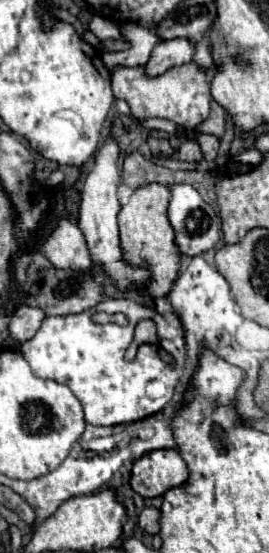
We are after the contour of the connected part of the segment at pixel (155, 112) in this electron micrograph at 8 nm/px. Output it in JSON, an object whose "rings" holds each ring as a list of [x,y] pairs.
{"rings":[[[194,61],[172,67],[156,77],[150,77],[144,65],[138,67],[118,65],[112,69],[112,91],[114,97],[124,99],[128,103],[130,113],[140,121],[162,117],[176,123],[180,129],[196,129],[210,115],[210,103],[212,103],[210,85],[216,73],[218,73],[216,67],[204,69]]]}

